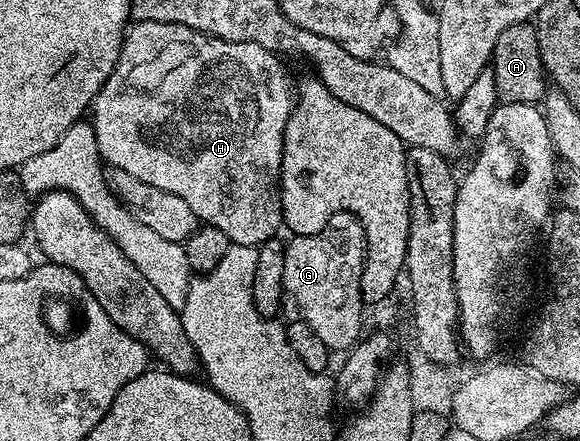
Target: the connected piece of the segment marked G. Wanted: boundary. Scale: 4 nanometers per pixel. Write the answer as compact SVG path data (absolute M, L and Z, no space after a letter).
M333 213L322 231L293 236L291 240L284 247L285 294L290 299L292 296L293 303L300 308L299 316L314 327L318 339L322 339L330 351L351 349L365 332L362 271L368 238L364 235L363 223L352 213Z

